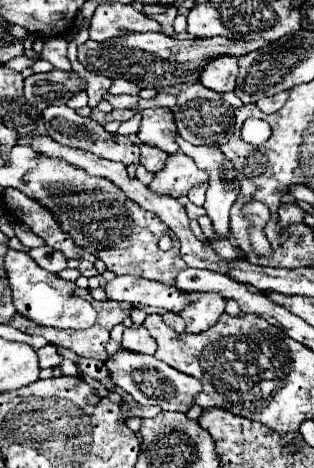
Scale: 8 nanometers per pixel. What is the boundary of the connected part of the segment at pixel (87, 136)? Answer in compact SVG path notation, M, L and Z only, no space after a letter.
M49 106L49 108L45 108L43 110L43 120L45 120L45 126L47 126L47 134L55 142L59 142L63 146L71 146L71 148L79 148L79 150L85 150L85 152L93 152L97 158L123 162L125 166L139 164L139 146L141 146L141 142L139 142L137 134L131 134L131 136L109 134L101 124L97 124L91 118L79 116L69 106Z

